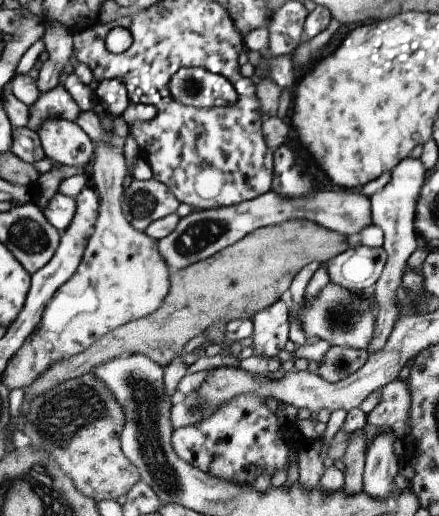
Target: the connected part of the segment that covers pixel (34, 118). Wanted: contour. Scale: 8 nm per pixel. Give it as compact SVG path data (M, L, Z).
M58 84L52 90L39 95L34 100L34 104L28 106L26 128L37 132L40 124L44 124L44 120L51 118L74 121L80 111L70 94L62 88L61 84Z

